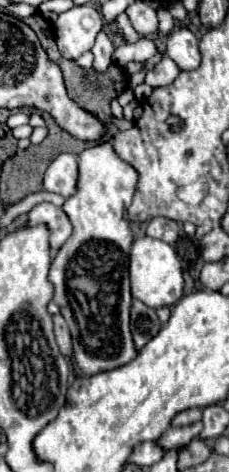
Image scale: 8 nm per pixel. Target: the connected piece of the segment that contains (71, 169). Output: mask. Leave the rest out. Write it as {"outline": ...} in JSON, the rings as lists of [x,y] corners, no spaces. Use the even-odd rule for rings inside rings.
{"outline":[[[63,153],[47,167],[43,187],[51,193],[71,197],[77,191],[77,177],[79,177],[77,157],[71,153]]]}

